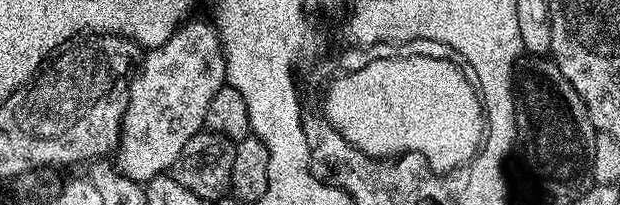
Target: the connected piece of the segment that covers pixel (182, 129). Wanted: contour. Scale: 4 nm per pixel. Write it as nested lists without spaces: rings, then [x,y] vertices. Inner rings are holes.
[[[189,18],[160,47],[151,48],[139,60],[131,76],[128,84],[128,108],[120,126],[120,144],[114,152],[114,166],[136,183],[143,185],[156,175],[171,172],[186,141],[190,141],[190,137],[197,135],[204,127],[206,109],[210,106],[214,93],[226,85],[224,44],[220,41],[215,22],[205,19]]]

